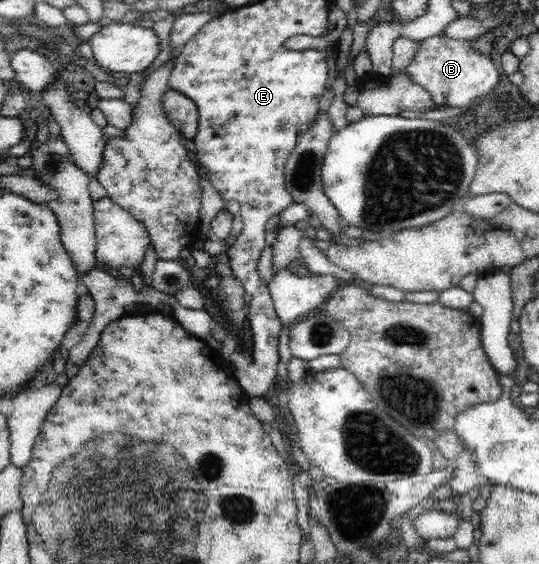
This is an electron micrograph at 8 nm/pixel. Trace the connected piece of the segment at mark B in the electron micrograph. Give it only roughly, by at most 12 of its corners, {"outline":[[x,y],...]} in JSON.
{"outline":[[419,40],[404,72],[435,108],[471,108],[499,80],[473,40]]}

